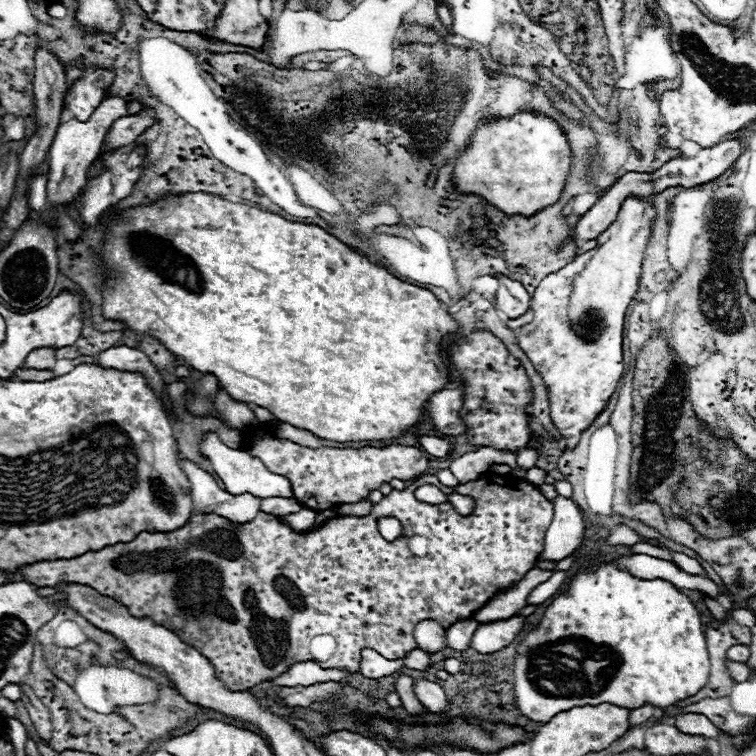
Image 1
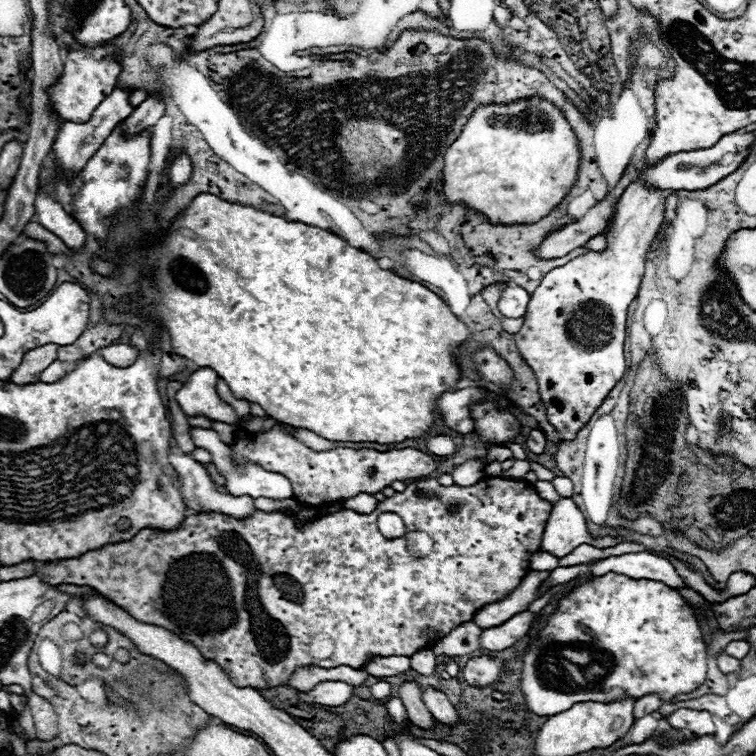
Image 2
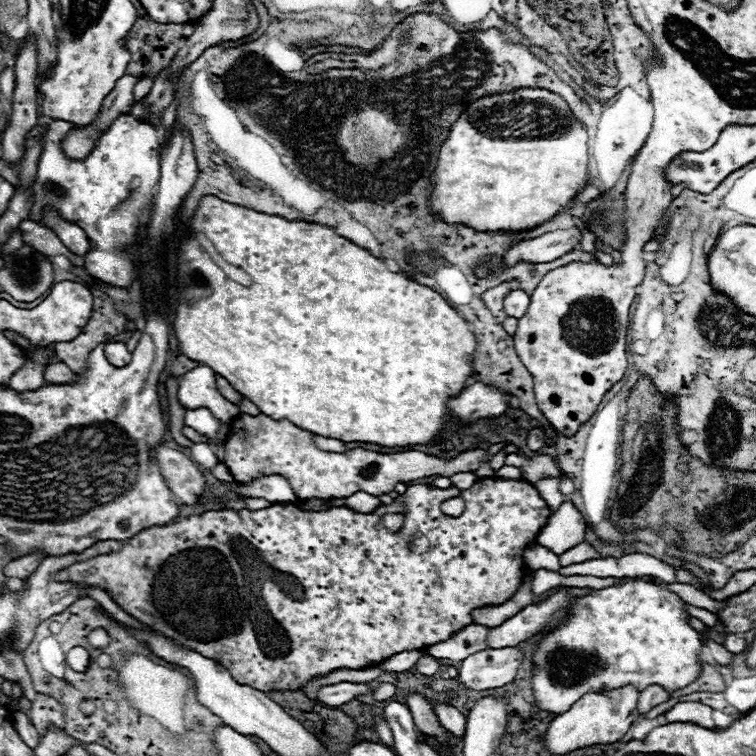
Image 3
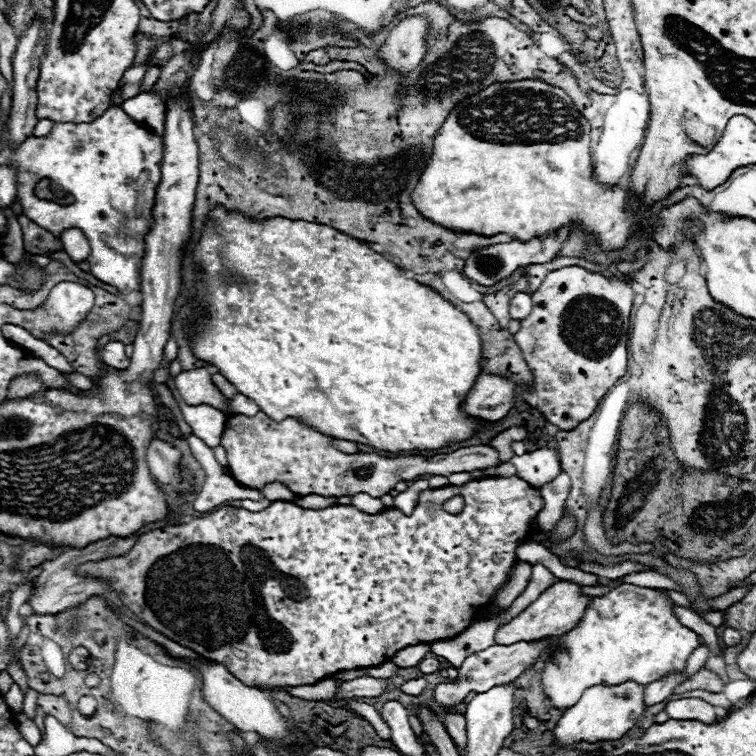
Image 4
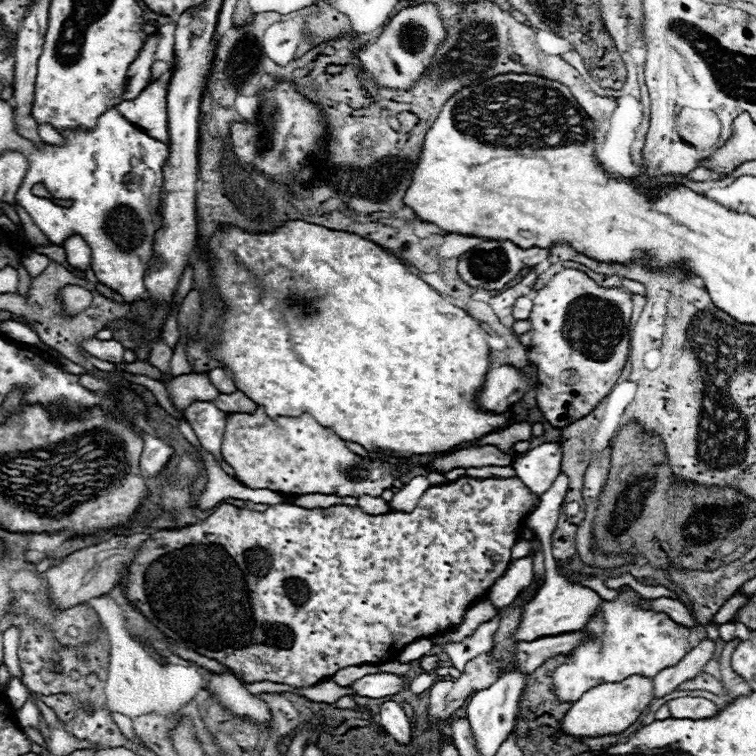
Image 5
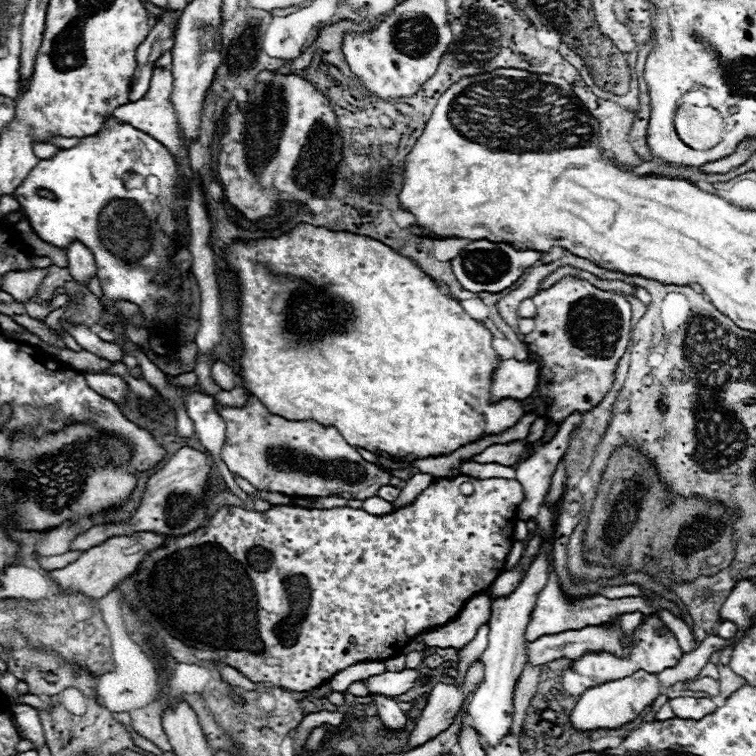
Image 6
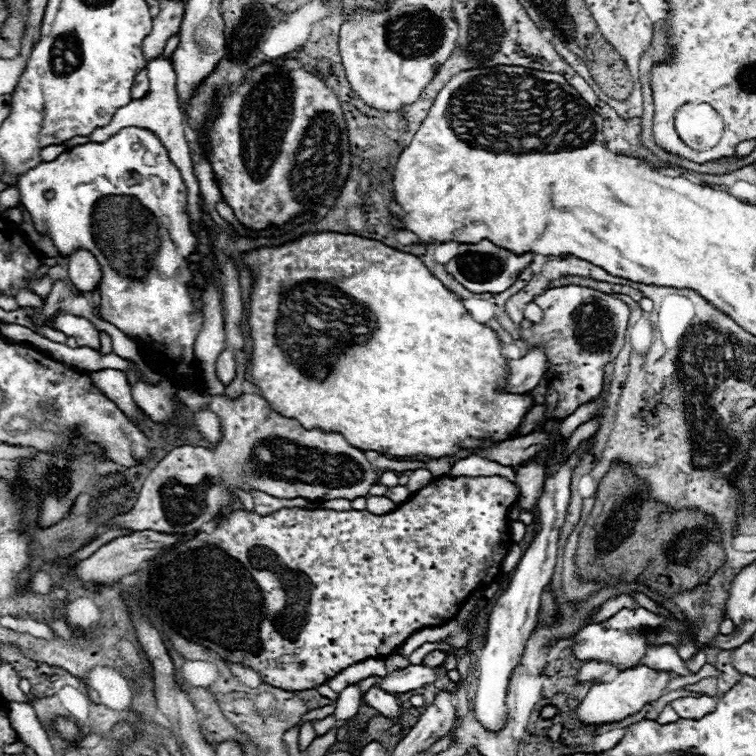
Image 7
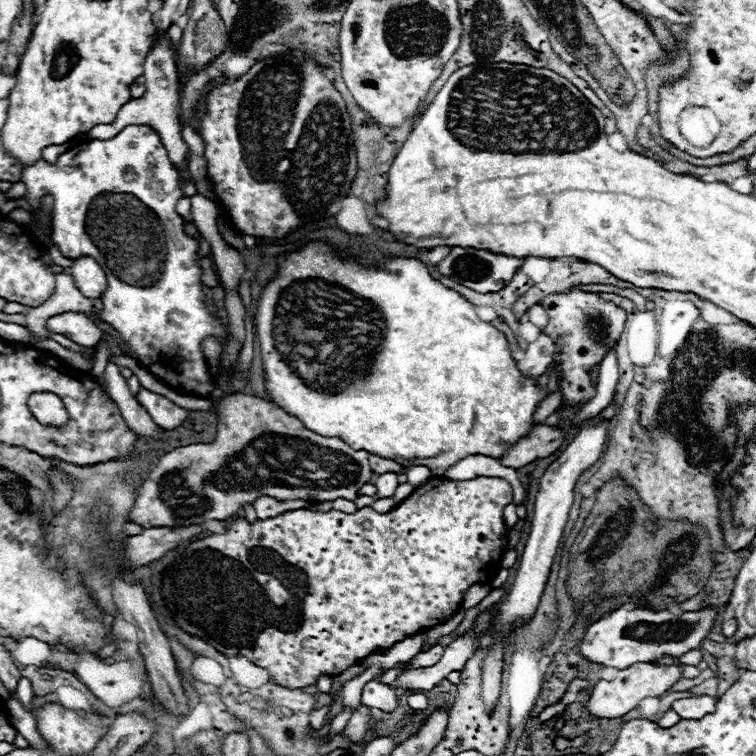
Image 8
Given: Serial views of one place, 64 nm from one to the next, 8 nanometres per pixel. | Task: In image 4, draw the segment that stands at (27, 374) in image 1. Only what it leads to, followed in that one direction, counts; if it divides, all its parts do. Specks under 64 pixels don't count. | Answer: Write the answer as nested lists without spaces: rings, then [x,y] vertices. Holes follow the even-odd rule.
[[[62,372],[62,376],[68,380],[68,384],[72,384],[78,390],[92,388],[92,380],[88,376],[84,376],[84,374],[78,374],[78,372]]]

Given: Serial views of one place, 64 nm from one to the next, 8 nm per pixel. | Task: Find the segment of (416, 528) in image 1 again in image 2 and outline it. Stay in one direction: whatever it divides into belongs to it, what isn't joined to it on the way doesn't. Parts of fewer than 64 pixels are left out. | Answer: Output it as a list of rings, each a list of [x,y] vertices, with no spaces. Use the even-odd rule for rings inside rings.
[[[484,476],[480,482],[464,488],[464,486],[456,486],[456,484],[454,486],[440,486],[436,478],[422,478],[422,480],[412,482],[404,492],[396,492],[394,496],[386,498],[384,502],[378,502],[374,512],[370,512],[370,514],[340,510],[340,512],[334,512],[328,516],[314,518],[308,524],[298,524],[292,514],[284,514],[284,512],[270,512],[268,514],[268,512],[256,510],[246,520],[234,520],[232,516],[218,514],[218,512],[204,512],[204,514],[188,516],[184,520],[184,524],[174,528],[174,530],[150,530],[150,528],[146,528],[146,530],[140,530],[128,542],[108,544],[100,550],[90,550],[78,558],[44,562],[44,564],[34,568],[34,574],[38,574],[40,580],[50,584],[50,586],[58,586],[58,584],[90,586],[90,588],[98,590],[102,596],[106,596],[108,600],[112,600],[114,604],[118,604],[120,608],[124,608],[132,618],[136,618],[140,622],[162,626],[162,628],[170,630],[172,634],[180,636],[182,640],[186,640],[188,644],[196,646],[204,658],[214,660],[230,676],[234,686],[238,686],[238,688],[246,688],[246,686],[268,688],[268,686],[284,686],[286,680],[290,678],[290,674],[296,670],[296,666],[308,666],[308,664],[316,664],[320,668],[350,666],[350,668],[358,670],[358,668],[362,668],[362,664],[370,656],[412,656],[416,650],[424,648],[424,644],[426,644],[424,638],[420,636],[424,628],[432,628],[438,632],[438,636],[446,636],[452,628],[456,628],[464,622],[470,622],[476,610],[480,610],[484,604],[492,604],[492,602],[506,598],[522,582],[522,578],[528,574],[530,556],[540,550],[542,534],[544,534],[546,522],[550,518],[550,512],[552,512],[552,504],[546,502],[544,498],[540,498],[536,488],[526,480],[512,480],[512,478],[502,478],[502,476]],[[416,490],[432,490],[438,494],[438,498],[418,498],[414,494]],[[384,512],[398,514],[406,524],[406,532],[416,532],[416,530],[426,532],[434,540],[432,554],[428,554],[424,558],[414,558],[406,548],[406,540],[402,540],[402,538],[384,540],[384,536],[376,528],[376,520]],[[316,636],[332,638],[334,652],[330,658],[318,660],[318,658],[310,656],[310,644],[314,642]]]

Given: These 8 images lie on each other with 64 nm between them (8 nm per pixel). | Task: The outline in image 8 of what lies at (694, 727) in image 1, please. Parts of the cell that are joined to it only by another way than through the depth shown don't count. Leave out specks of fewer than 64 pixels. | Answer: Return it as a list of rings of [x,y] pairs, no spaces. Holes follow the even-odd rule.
[[[692,696],[672,702],[672,710],[684,720],[696,720],[702,718],[704,714],[712,714],[714,706],[716,706],[716,698],[712,696]]]

